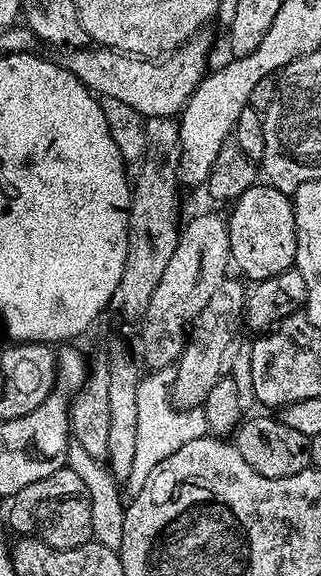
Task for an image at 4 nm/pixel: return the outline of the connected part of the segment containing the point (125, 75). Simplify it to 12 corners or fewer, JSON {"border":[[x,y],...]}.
{"border":[[211,38],[162,60],[106,46],[61,64],[92,94],[144,119],[182,111],[208,73]]}

